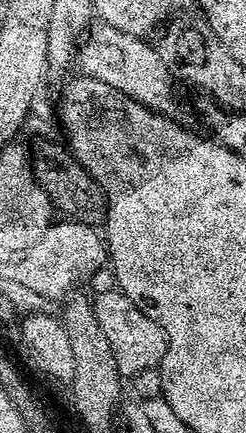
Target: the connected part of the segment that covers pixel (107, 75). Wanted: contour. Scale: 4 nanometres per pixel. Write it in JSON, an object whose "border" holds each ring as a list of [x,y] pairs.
{"border":[[[100,24],[90,32],[89,40],[80,48],[79,69],[84,78],[108,85],[148,111],[173,119],[179,111],[179,101],[174,94],[177,83],[160,52],[150,45],[146,40]]]}

